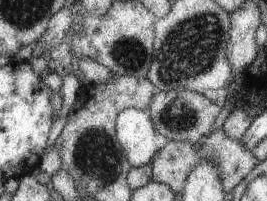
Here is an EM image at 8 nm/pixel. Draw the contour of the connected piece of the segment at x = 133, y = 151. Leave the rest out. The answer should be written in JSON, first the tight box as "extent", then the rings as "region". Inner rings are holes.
{"extent":[116,108,157,167],"region":[[[134,108],[123,110],[116,118],[116,135],[126,159],[131,167],[152,164],[157,154],[157,132],[152,118]]]}

